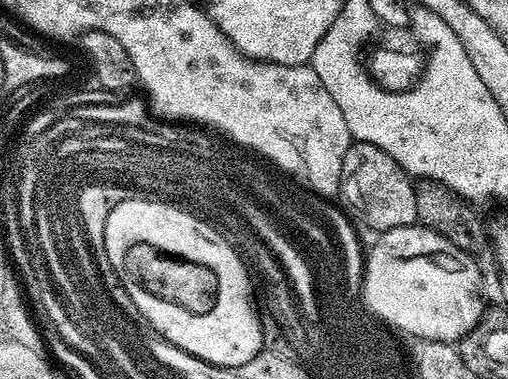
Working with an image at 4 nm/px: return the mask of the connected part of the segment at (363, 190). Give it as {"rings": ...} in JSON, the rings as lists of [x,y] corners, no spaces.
{"rings":[[[353,141],[347,147],[347,155],[343,155],[340,196],[355,212],[362,213],[376,231],[398,229],[417,220],[416,188],[409,174],[387,151],[366,141]]]}

